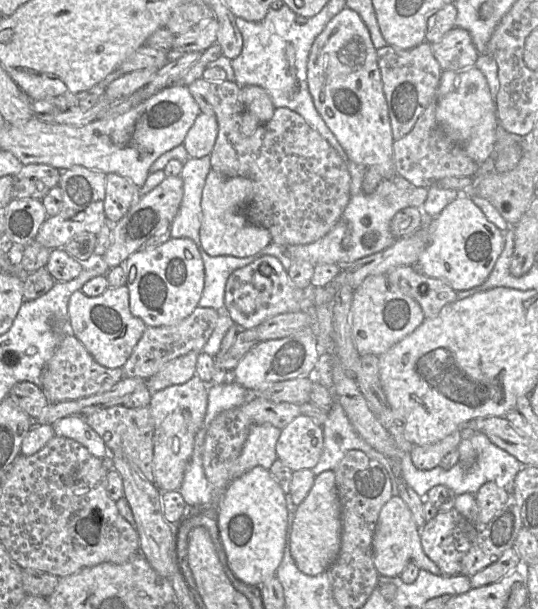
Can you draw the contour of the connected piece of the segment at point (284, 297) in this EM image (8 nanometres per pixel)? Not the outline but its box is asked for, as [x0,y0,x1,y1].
[224,255,314,329]

